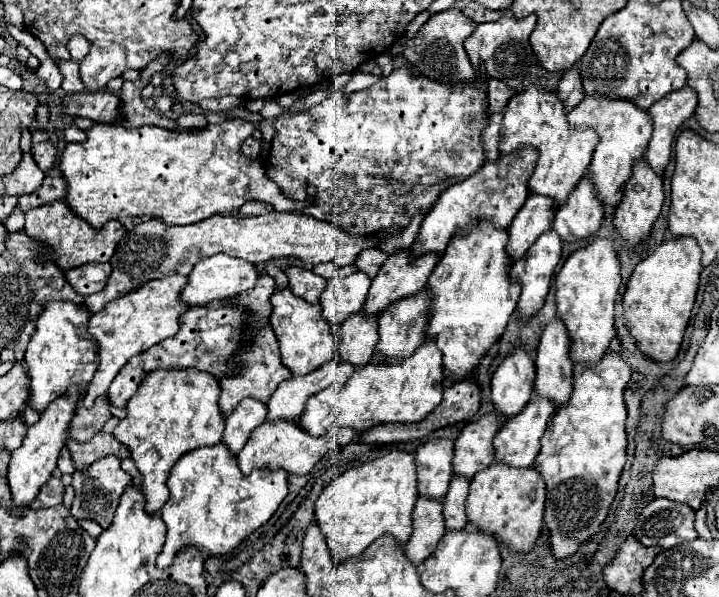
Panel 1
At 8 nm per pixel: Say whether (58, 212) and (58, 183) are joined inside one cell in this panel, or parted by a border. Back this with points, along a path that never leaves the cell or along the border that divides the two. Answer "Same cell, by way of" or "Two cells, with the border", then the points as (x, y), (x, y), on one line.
Two cells, with the border (24, 214), (28, 214), (28, 212), (31, 209), (41, 208), (43, 205), (47, 206), (53, 204), (55, 201), (64, 200)

